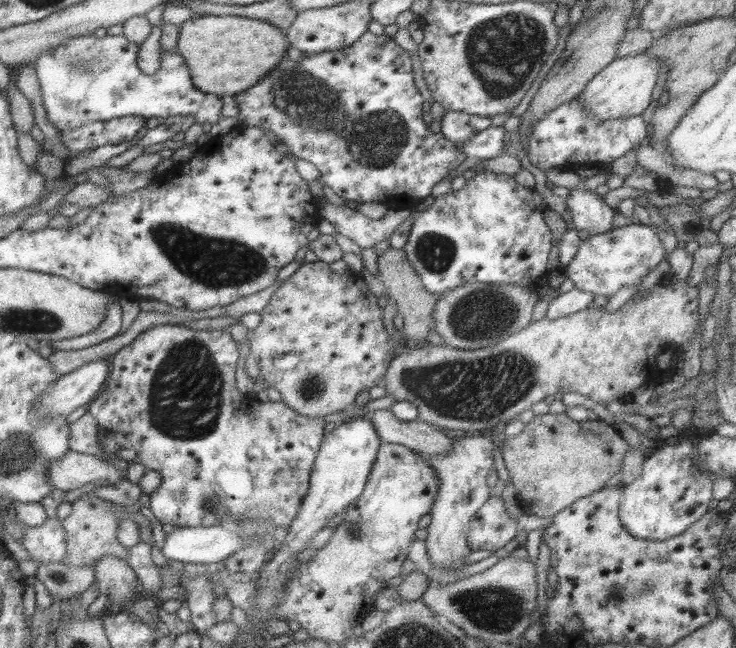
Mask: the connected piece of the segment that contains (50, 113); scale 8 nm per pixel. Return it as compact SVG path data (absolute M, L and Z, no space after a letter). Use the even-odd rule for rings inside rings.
M77 36L76 38L65 38L54 48L40 52L33 60L36 71L40 96L45 109L45 118L53 123L57 131L63 133L67 129L73 129L83 123L93 121L106 121L111 118L137 115L140 117L167 118L171 115L193 116L195 123L212 125L221 116L222 98L215 95L207 95L199 91L192 83L189 70L185 60L177 51L166 52L160 49L159 69L155 75L146 76L139 71L136 64L138 51L141 46L128 42L121 36L108 36L95 38L95 36Z

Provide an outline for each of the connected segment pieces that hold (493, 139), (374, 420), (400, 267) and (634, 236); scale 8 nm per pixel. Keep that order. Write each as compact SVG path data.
M489 126L477 132L465 143L455 144L465 158L491 159L502 154L503 136L505 136L503 127Z
M352 403L351 405L346 406L344 410L341 410L341 412L346 412L345 417L342 417L342 422L355 419L357 417L365 417L371 421L371 425L375 427L375 431L377 431L377 435L380 436L381 440L389 441L393 444L402 444L417 453L422 453L428 456L445 456L445 454L451 450L451 438L446 436L442 430L435 428L434 426L430 426L423 421L407 422L397 420L389 409L368 410L366 404L356 406L356 404Z
M387 247L381 254L377 255L377 277L382 282L384 290L388 297L396 303L396 310L402 316L403 327L402 334L410 344L422 344L425 336L435 330L435 321L431 319L433 314L433 306L438 301L438 296L430 294L423 288L421 279L413 270L413 267L406 259L403 249L395 249Z
M631 223L603 234L588 235L561 271L573 282L575 289L591 292L594 297L603 295L609 300L621 288L639 286L645 275L663 260L665 254L665 248L661 246L653 227Z

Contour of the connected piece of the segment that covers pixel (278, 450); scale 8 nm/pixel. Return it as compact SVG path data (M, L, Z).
M155 324L145 332L137 334L135 340L123 346L111 358L111 373L101 393L91 400L86 410L97 420L97 440L103 452L126 460L128 463L142 464L146 470L155 470L161 475L161 483L149 496L149 509L161 525L169 524L175 527L209 527L218 524L231 525L235 521L260 521L273 527L282 528L287 532L292 521L297 517L303 498L307 495L308 480L311 469L323 438L323 428L326 424L323 417L303 416L291 410L283 401L269 401L269 420L267 416L249 416L251 412L251 398L237 390L235 382L235 368L238 358L238 349L226 330L195 331L183 325Z

